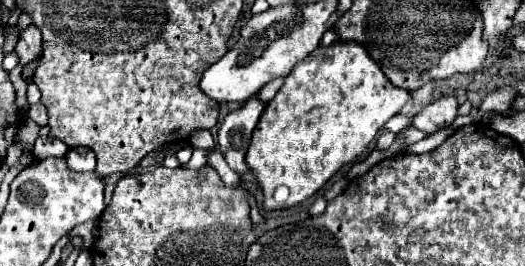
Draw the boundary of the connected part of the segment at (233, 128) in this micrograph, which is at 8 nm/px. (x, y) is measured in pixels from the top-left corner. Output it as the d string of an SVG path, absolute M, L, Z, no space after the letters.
M254 94L254 98L248 98L246 102L242 102L242 106L238 110L226 114L226 118L220 124L220 130L218 130L220 152L224 154L228 166L238 174L248 170L244 156L248 152L252 132L260 120L264 108L266 108L266 104L258 98L258 94Z

